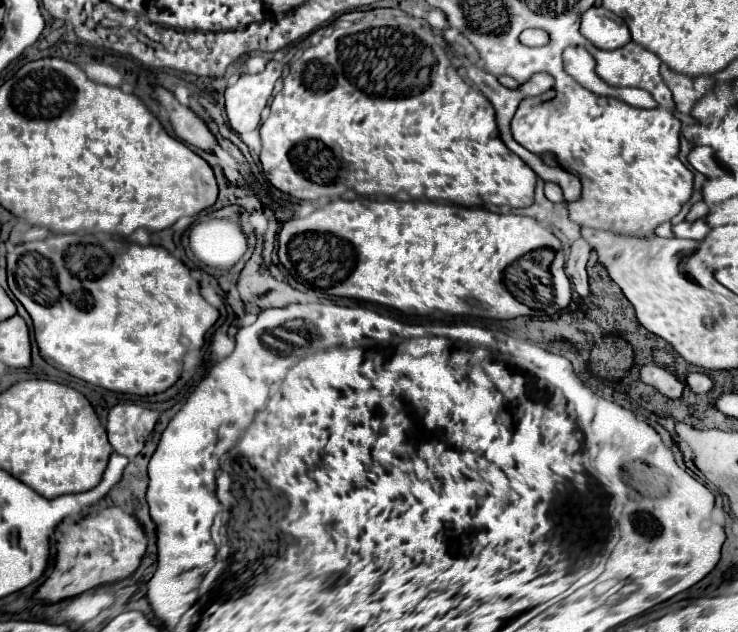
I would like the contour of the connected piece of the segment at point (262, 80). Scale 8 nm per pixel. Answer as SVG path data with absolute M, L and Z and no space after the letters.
M270 60L260 74L242 74L226 88L226 112L234 132L244 134L260 126L260 114L268 104L276 80L282 74L282 62Z

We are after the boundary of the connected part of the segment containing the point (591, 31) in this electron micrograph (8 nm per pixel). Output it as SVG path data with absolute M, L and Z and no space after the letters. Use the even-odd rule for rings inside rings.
M596 6L582 14L580 32L600 50L618 50L632 40L630 30L620 16Z

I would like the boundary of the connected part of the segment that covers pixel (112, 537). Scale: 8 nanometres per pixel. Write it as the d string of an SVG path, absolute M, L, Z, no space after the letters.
M110 508L92 514L76 524L64 526L58 532L58 542L60 548L56 568L36 592L36 598L44 602L58 602L80 592L86 592L88 588L96 588L100 584L116 582L130 576L138 568L140 558L146 550L144 530L132 514L126 514L120 508Z

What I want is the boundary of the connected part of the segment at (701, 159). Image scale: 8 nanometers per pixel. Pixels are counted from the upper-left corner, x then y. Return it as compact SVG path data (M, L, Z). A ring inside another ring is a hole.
M696 146L690 154L688 154L688 160L692 162L694 170L702 172L706 178L716 178L720 176L720 164L716 162L714 158L714 152L710 146Z

